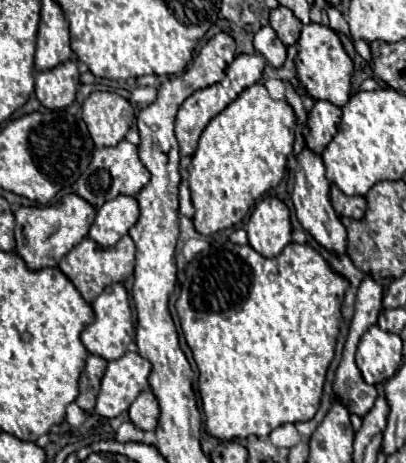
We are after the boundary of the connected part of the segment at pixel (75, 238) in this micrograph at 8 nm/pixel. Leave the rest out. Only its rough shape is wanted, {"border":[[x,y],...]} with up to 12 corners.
{"border":[[78,194],[16,210],[16,252],[54,268],[88,236],[96,208]]}

